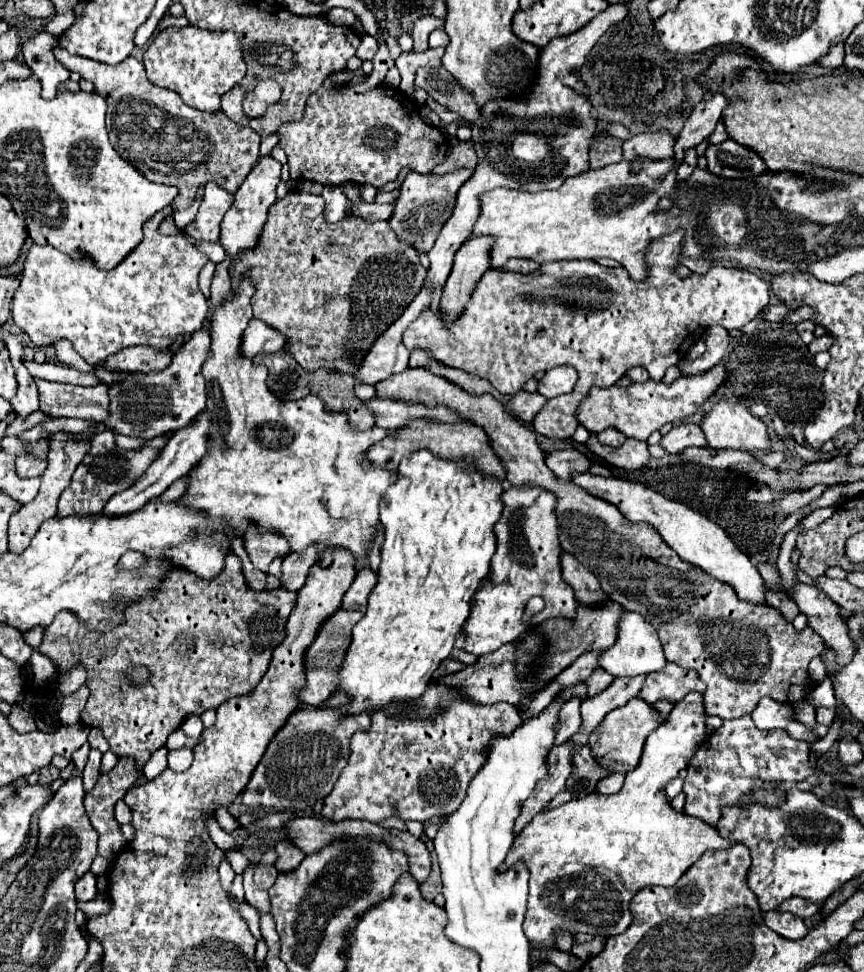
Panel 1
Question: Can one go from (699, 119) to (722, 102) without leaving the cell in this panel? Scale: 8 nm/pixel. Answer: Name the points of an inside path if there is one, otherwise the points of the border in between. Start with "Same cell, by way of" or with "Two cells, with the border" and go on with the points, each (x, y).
Same cell, by way of (700, 119)

